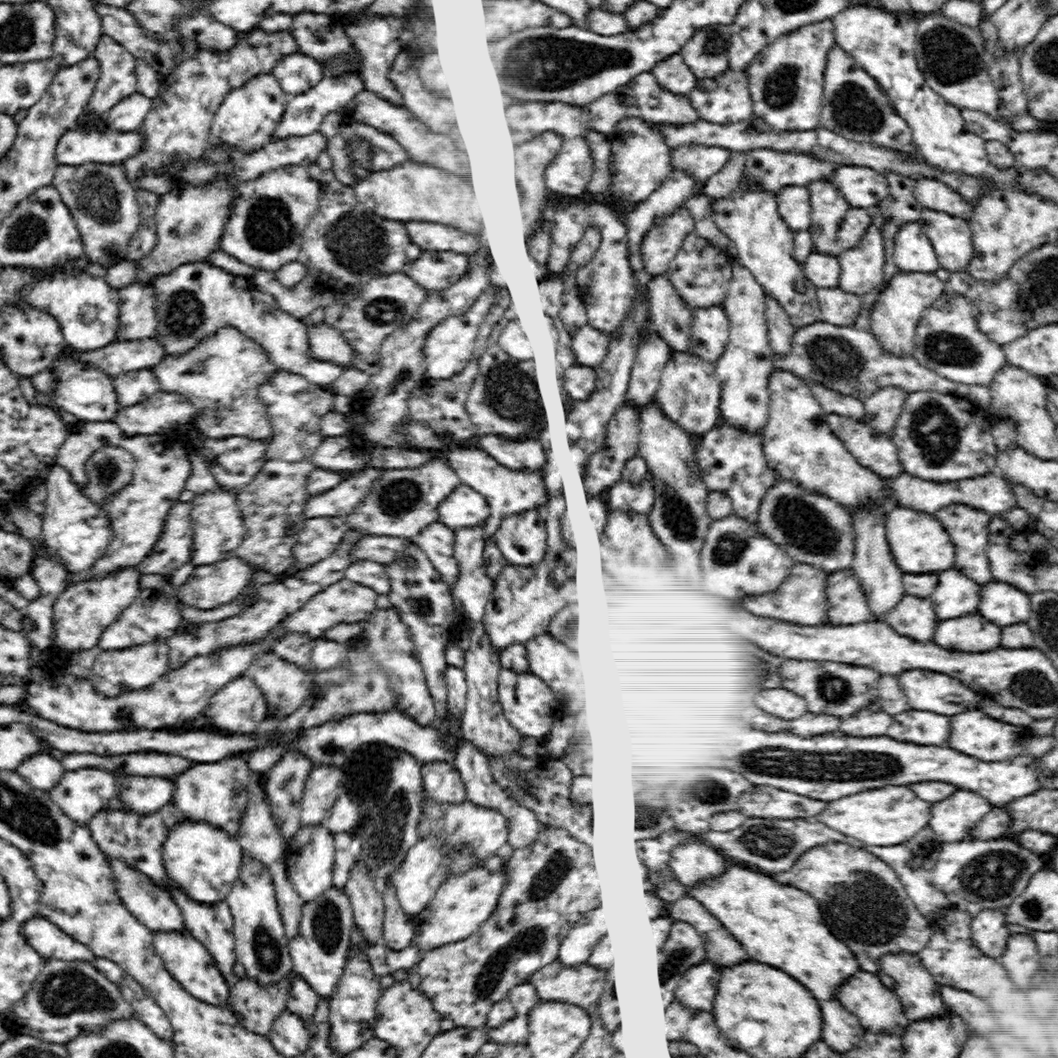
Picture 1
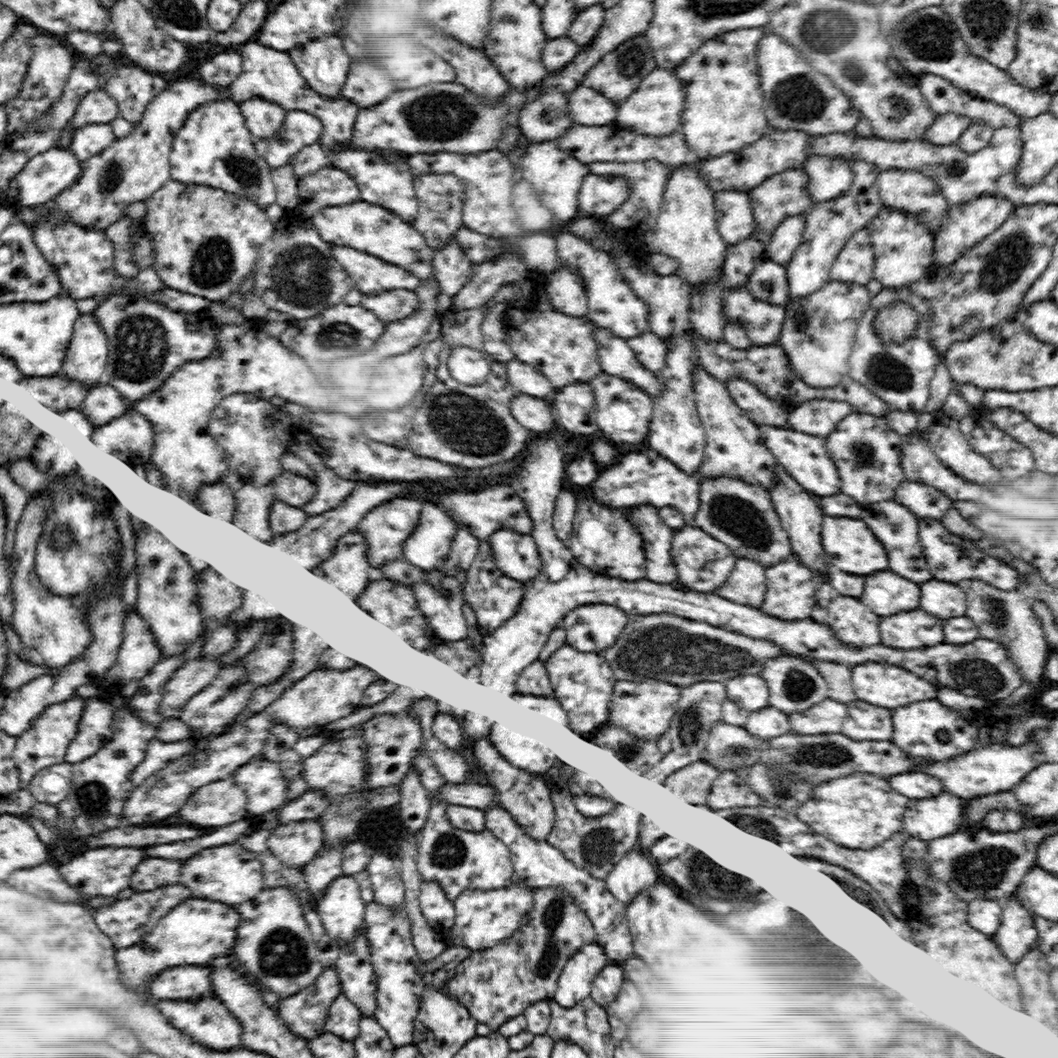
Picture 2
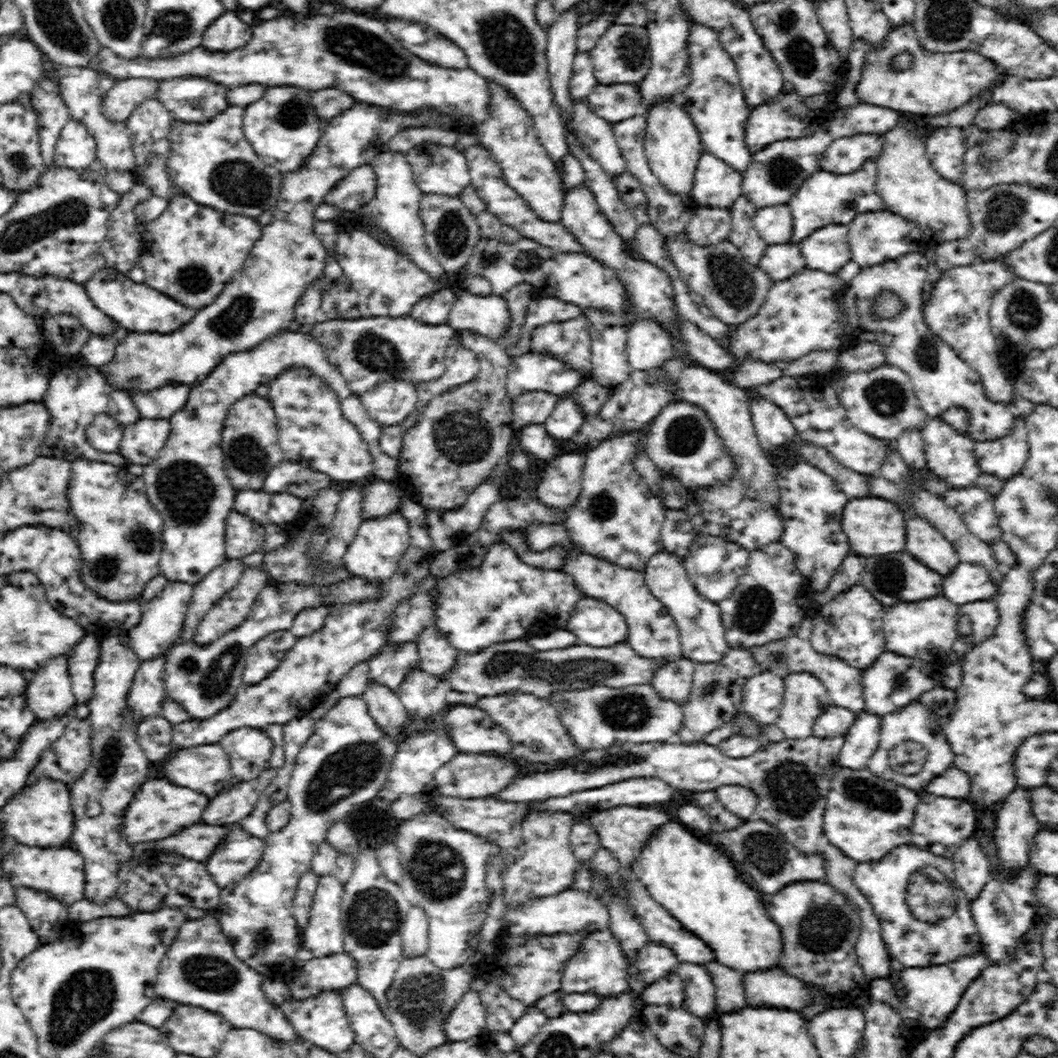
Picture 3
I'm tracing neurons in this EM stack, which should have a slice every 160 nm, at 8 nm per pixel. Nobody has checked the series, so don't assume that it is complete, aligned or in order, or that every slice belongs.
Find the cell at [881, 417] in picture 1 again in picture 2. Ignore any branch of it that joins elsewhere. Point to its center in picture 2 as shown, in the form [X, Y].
[819, 418]

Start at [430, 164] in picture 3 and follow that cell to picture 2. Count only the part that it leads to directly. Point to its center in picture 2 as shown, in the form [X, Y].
[440, 196]

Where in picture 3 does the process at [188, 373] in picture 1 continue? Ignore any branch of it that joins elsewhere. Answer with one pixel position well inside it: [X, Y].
[188, 485]

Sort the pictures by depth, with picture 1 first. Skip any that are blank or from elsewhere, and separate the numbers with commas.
1, 2, 3

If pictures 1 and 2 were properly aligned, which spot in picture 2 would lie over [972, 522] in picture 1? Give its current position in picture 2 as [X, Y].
[895, 533]

